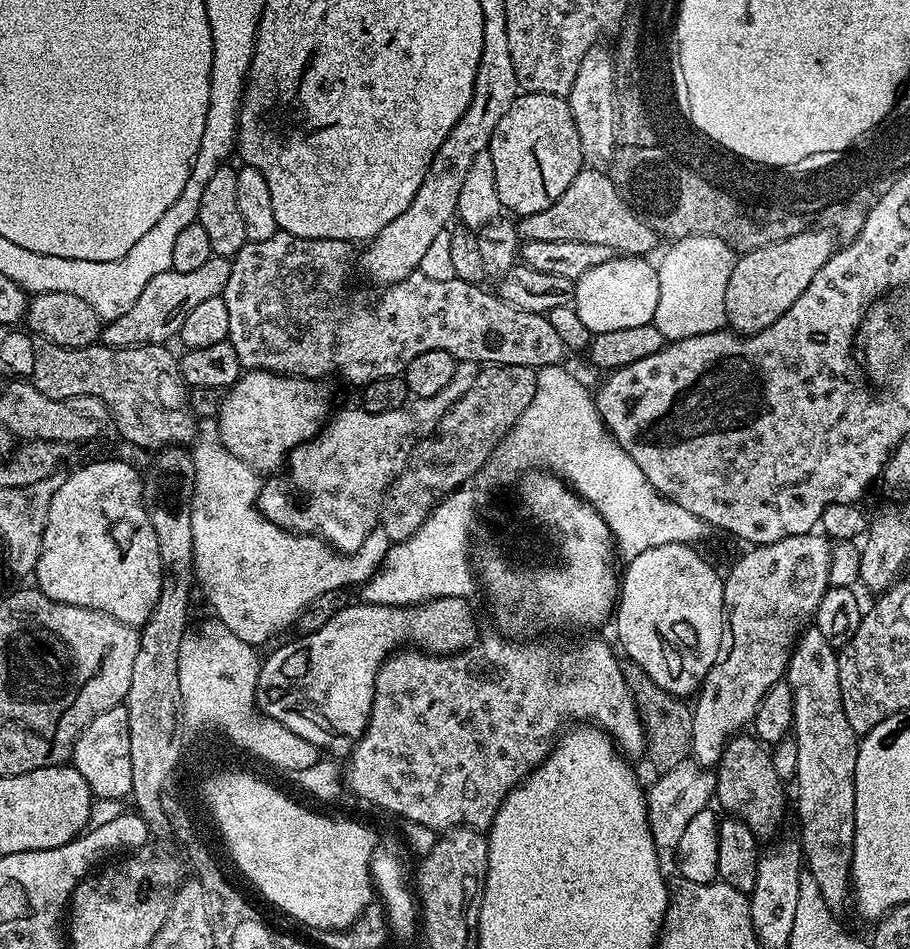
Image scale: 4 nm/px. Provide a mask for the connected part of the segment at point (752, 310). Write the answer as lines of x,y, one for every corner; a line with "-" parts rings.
814,232
736,261
730,280
726,283
725,314
731,331
739,332
741,336
753,336
756,332
766,330
766,326
778,322
778,318
782,318
782,314
786,314
786,310
798,302
802,290
810,286
814,274
826,266
836,249
827,233

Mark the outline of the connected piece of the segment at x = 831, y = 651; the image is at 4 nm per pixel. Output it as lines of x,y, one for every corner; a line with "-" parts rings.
808,626
801,631
796,647
792,649
792,656
788,659
788,670
786,679
792,688
792,697
794,698
794,714
792,715
792,732
798,746
798,770
794,777
794,785
796,784
796,816
800,819
800,833
798,839
802,849
802,860
806,865
806,870
810,874
814,874
814,878
818,882
818,890
822,890
822,898
828,904
829,908
839,910
844,903
849,903
850,893
853,891
852,886
852,851
854,850
854,794
856,787
854,786
854,774
856,773
856,763
858,762
858,733
850,726
850,721
846,718
846,710
842,710
842,686
838,686
838,652
837,649
830,646
830,642
826,642
826,637
822,634
822,630
818,630
815,626

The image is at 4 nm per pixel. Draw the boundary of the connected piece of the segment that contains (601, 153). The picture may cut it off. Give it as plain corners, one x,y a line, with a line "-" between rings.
597,46
588,51
586,58
582,58
582,66
578,66
574,86
566,99
570,114
574,114
574,127
578,130
578,142
582,144
585,161
611,161
616,145
616,70
609,49
607,52
603,46

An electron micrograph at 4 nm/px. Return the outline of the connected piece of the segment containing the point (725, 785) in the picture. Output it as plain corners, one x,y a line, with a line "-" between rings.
737,734
724,745
724,753
720,759
720,763
715,765
714,775
716,778
716,795
715,803
721,804
725,808
729,817
746,822
746,826
750,826
750,830
755,832
757,837
764,836
775,837
776,831
780,828
780,823
784,820
784,788
785,781
778,778
778,773
774,771
774,762
772,761
772,753
755,735

